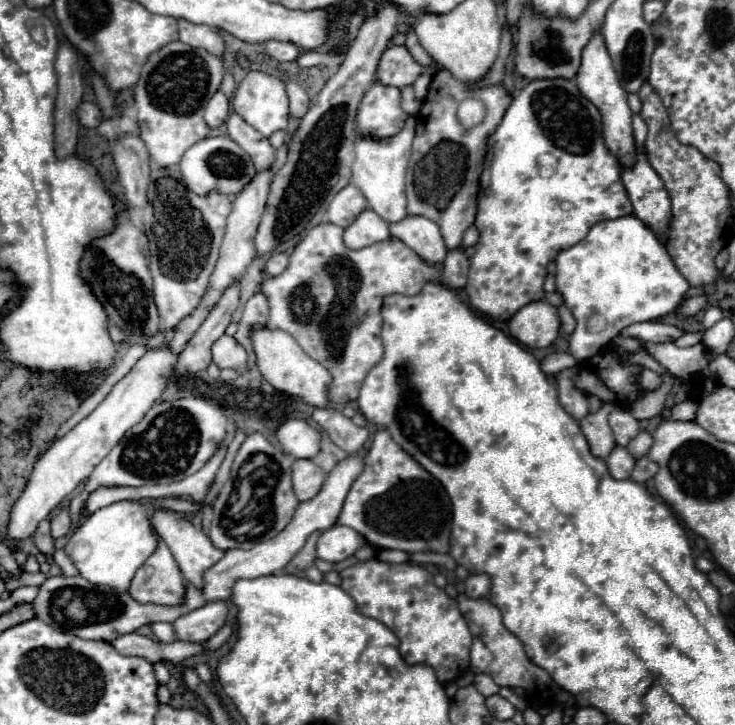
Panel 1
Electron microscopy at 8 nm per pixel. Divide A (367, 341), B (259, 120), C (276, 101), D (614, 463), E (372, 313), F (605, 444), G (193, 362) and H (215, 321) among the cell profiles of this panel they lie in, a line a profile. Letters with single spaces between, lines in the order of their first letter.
A E
B C
D
F
G H

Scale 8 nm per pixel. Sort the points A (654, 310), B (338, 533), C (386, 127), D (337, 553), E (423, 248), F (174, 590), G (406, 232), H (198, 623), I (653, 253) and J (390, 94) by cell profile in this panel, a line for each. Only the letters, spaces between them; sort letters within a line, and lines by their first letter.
A I
B D
C J
E G
F
H

